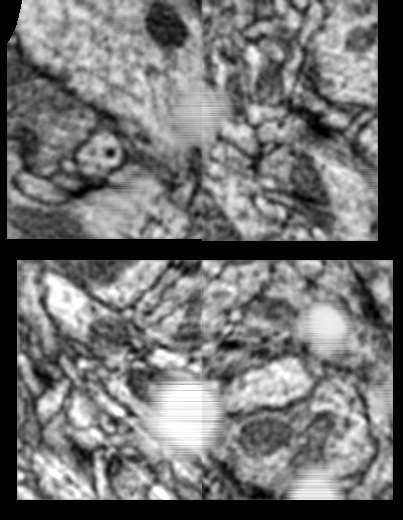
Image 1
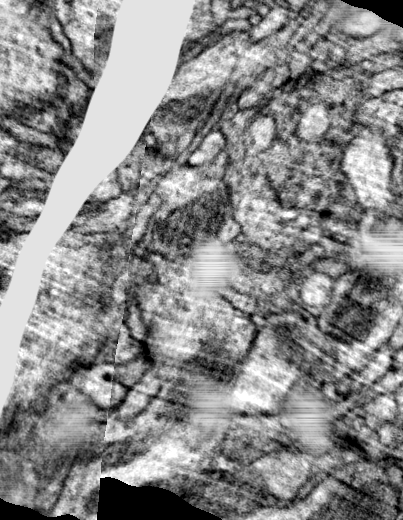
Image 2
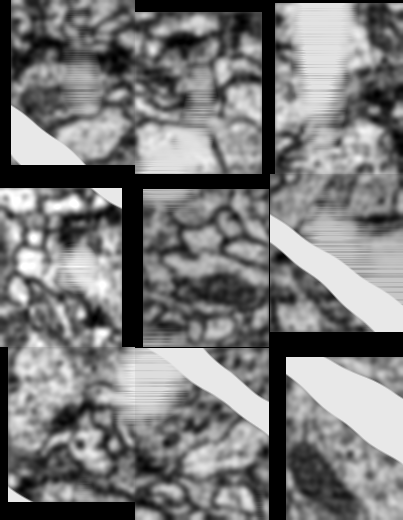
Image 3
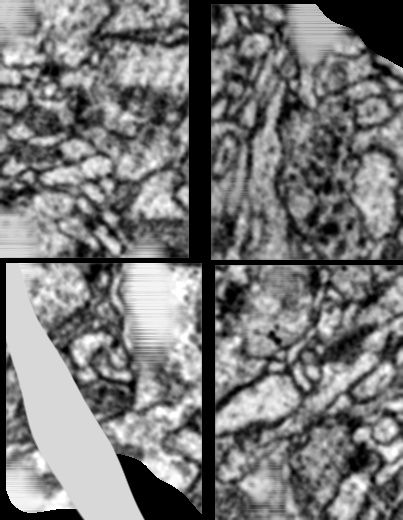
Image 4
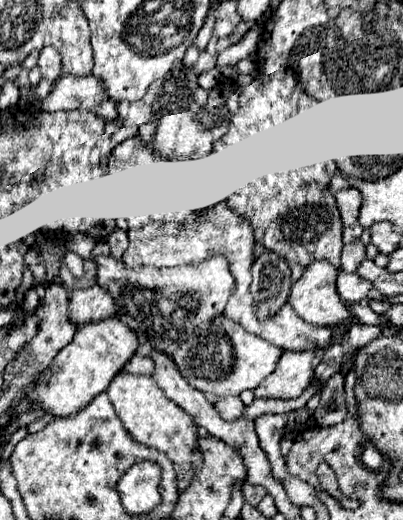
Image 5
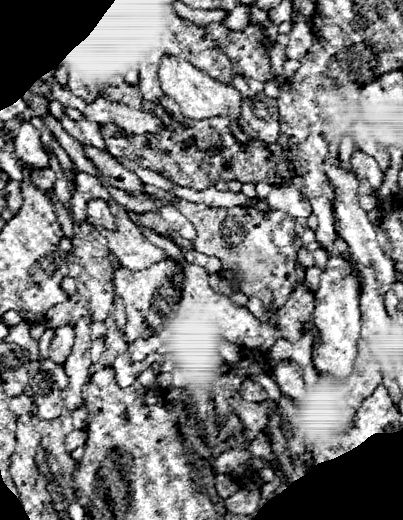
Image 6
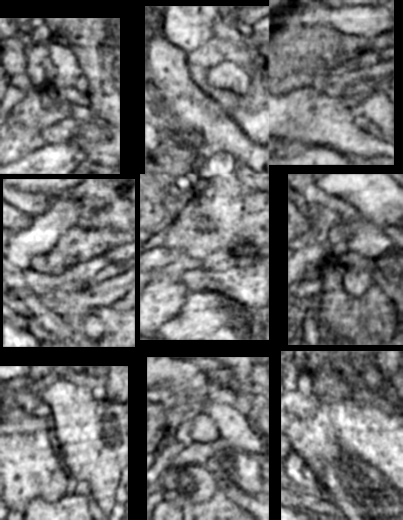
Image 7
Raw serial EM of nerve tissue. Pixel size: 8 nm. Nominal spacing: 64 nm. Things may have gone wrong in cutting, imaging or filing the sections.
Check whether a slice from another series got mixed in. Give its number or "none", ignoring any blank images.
5

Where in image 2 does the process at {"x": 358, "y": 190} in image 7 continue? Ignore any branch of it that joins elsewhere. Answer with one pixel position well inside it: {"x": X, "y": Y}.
{"x": 280, "y": 356}

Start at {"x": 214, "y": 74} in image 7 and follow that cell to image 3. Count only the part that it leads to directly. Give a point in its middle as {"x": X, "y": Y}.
{"x": 245, "y": 250}

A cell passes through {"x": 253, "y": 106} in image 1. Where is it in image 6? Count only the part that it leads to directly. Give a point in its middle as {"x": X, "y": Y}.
{"x": 61, "y": 347}

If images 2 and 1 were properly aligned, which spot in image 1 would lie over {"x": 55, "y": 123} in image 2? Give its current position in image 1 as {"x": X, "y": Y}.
{"x": 304, "y": 99}

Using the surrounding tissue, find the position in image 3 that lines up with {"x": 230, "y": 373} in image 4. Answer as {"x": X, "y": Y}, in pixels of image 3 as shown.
{"x": 56, "y": 352}

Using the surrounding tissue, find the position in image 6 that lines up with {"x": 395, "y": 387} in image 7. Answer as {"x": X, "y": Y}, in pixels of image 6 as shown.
{"x": 207, "y": 470}

